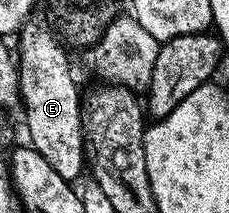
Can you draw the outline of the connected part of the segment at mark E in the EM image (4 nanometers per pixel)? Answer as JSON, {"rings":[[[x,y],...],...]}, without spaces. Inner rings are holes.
{"rings":[[[36,19],[28,20],[27,24],[24,25],[23,28],[20,29],[17,34],[17,40],[19,40],[19,53],[17,49],[17,68],[19,70],[19,94],[21,96],[22,108],[24,107],[27,108],[27,133],[29,136],[31,136],[31,141],[29,141],[29,145],[30,145],[30,148],[36,149],[42,155],[42,157],[45,159],[45,163],[49,163],[49,167],[53,167],[53,171],[57,171],[57,175],[61,175],[61,179],[65,179],[66,181],[75,183],[75,182],[78,182],[77,180],[78,177],[81,176],[82,173],[85,173],[85,154],[83,151],[83,111],[84,111],[85,105],[84,105],[84,102],[81,100],[81,93],[79,97],[79,85],[77,82],[75,82],[74,75],[71,74],[71,61],[69,58],[67,58],[67,54],[69,54],[68,50],[64,48],[64,46],[61,44],[60,38],[55,35],[50,24],[44,23],[44,25],[42,25],[41,22],[35,21],[35,20]]]}

